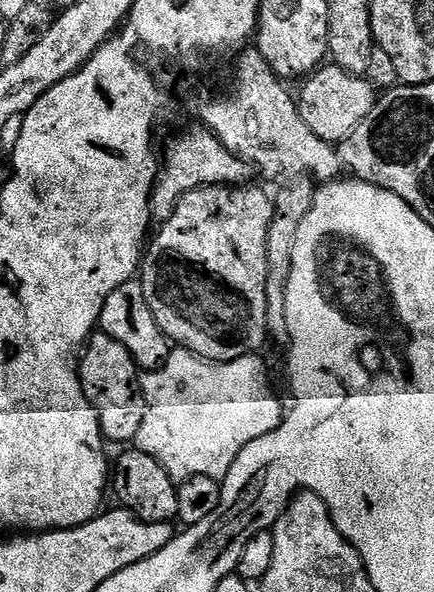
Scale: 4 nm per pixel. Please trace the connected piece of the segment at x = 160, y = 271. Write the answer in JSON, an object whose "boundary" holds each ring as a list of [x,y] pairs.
{"boundary":[[[208,185],[183,195],[173,213],[148,242],[139,266],[139,280],[125,281],[103,303],[100,332],[111,335],[131,351],[138,370],[161,368],[171,344],[188,349],[210,363],[252,357],[267,342],[267,231],[275,212],[274,202],[261,189]]]}

